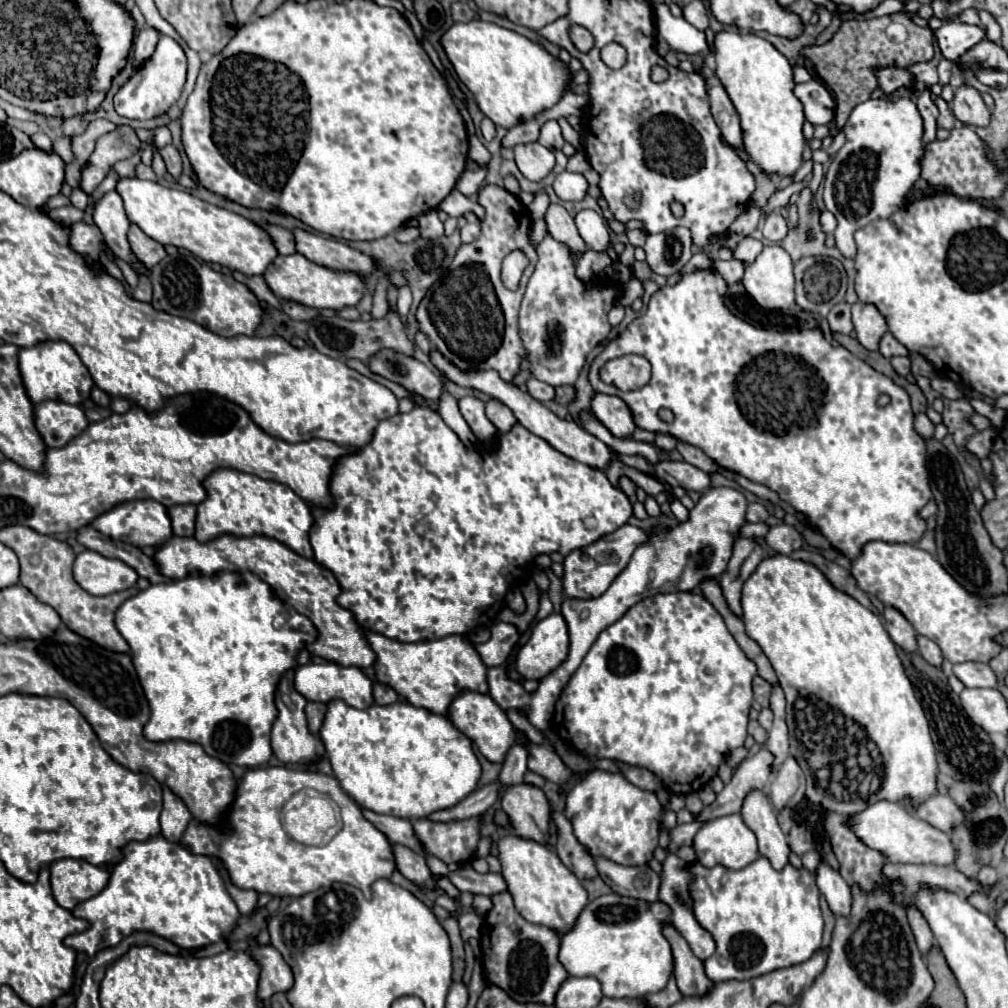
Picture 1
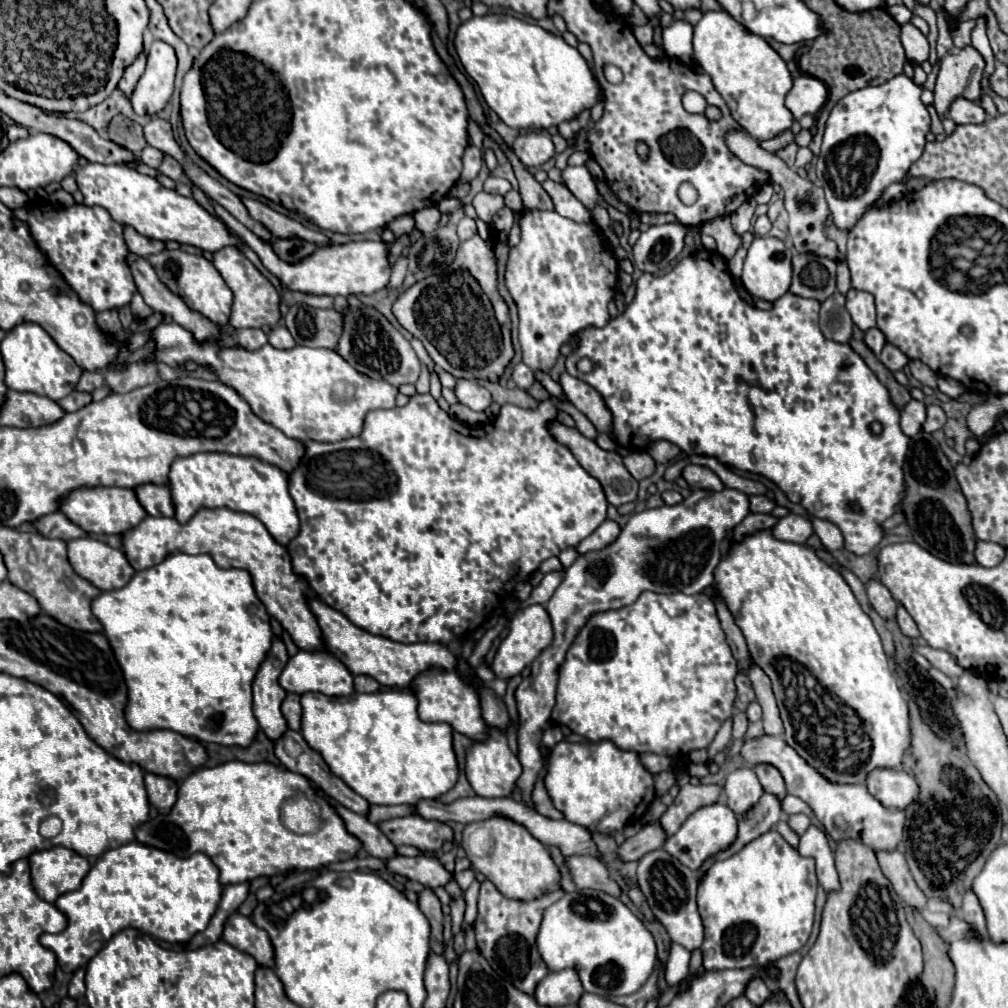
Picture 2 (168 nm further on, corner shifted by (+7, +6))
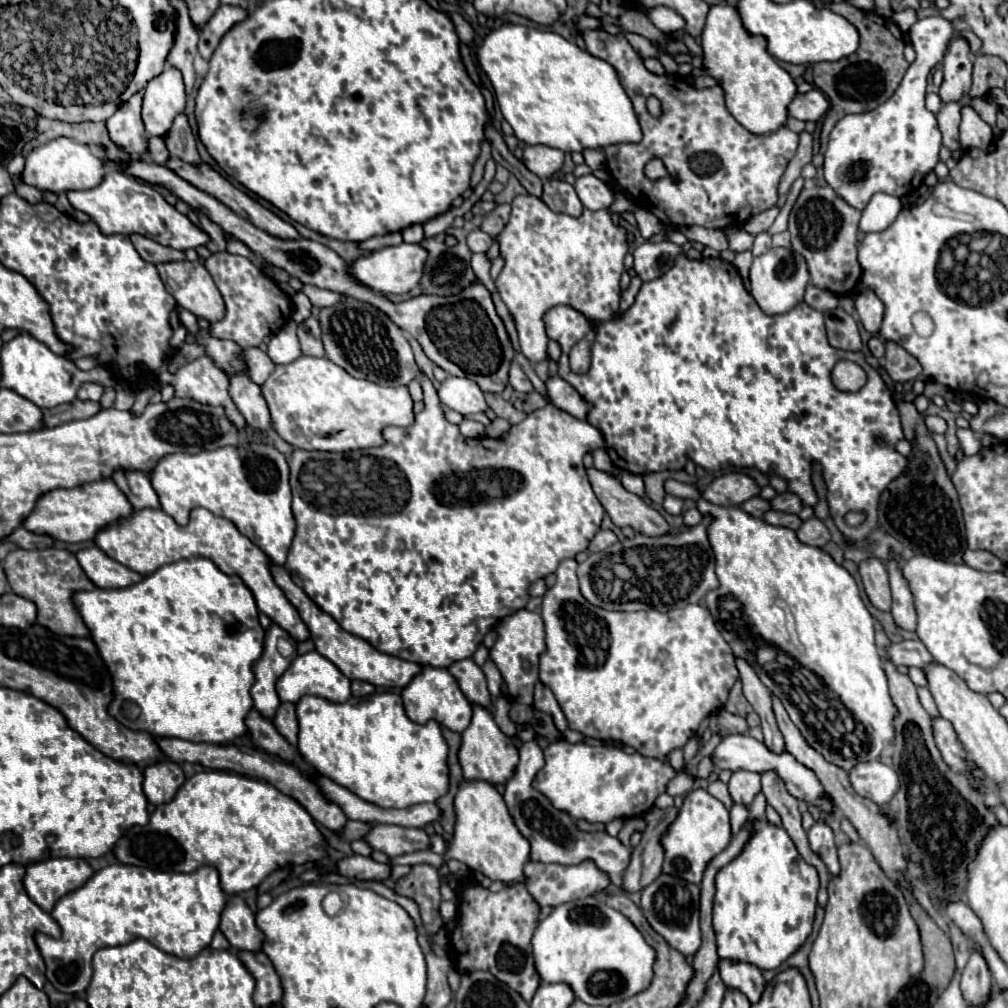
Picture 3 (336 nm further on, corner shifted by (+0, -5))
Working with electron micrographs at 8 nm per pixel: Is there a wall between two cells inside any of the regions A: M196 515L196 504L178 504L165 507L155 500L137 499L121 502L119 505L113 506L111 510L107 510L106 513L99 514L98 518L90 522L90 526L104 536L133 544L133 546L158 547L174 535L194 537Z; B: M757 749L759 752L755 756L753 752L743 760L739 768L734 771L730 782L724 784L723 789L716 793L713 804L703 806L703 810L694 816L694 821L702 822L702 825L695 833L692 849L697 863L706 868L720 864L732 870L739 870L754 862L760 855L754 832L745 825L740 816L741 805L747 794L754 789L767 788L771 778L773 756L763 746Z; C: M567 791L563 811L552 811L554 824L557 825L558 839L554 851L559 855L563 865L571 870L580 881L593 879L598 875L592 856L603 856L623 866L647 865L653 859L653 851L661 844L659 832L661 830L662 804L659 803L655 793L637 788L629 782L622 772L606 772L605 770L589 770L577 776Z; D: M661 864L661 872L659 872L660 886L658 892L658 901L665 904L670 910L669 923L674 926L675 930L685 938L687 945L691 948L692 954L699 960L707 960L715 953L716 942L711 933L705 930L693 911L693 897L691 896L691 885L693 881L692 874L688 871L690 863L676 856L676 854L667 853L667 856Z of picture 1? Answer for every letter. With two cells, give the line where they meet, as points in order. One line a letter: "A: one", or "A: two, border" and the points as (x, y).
A: two, border (167, 507), (170, 527), (174, 534)
B: two, border (739, 814), (728, 813), (702, 823)
C: two, border (563, 811), (576, 839), (592, 855)
D: one

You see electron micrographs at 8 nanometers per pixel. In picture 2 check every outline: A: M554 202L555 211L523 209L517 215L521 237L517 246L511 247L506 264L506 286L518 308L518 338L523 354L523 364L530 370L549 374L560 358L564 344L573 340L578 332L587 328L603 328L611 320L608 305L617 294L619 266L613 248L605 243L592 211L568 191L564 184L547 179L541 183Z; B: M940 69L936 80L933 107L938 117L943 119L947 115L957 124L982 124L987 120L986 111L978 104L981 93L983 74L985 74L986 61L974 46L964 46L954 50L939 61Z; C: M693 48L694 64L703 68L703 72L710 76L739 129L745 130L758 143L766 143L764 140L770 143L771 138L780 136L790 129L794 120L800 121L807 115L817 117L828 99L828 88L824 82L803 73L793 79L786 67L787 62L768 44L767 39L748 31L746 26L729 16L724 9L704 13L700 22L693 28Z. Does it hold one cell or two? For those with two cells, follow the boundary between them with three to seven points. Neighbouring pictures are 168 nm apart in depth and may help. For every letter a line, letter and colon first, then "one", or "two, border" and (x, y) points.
A: two, border (554, 211), (578, 223), (592, 221)
B: two, border (977, 101), (959, 95), (948, 106), (946, 114)
C: two, border (793, 79), (792, 85), (784, 98), (784, 104), (795, 119)

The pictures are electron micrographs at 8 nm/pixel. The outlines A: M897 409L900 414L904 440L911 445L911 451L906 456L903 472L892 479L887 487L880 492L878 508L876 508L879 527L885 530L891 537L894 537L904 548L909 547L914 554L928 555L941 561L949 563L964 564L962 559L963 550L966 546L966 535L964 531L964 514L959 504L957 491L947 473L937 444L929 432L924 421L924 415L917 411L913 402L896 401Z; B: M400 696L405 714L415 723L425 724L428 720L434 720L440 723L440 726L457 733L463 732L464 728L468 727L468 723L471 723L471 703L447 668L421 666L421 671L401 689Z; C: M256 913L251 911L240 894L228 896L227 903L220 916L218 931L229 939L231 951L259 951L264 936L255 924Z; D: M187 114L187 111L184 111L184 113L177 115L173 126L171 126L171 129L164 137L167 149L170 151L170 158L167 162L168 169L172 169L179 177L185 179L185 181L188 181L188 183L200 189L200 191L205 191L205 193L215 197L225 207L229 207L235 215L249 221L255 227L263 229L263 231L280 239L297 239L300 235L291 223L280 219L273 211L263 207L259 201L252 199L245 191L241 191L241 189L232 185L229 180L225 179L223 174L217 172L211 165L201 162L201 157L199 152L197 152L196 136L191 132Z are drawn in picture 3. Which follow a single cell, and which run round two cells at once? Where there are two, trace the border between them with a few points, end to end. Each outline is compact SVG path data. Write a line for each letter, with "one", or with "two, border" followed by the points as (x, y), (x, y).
A: one
B: one
C: one
D: two, border (170, 156), (177, 156), (187, 162), (200, 162)

